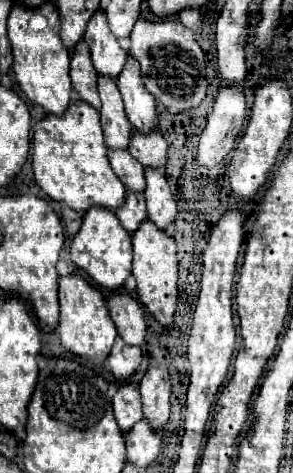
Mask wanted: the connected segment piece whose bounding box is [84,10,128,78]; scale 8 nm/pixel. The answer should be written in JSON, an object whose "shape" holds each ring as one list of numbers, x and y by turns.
{"shape":[[96,10,88,22,84,42,88,42,90,52,92,52,92,62,98,74,118,78,128,52,120,48,118,40,108,28,106,14,102,10]]}

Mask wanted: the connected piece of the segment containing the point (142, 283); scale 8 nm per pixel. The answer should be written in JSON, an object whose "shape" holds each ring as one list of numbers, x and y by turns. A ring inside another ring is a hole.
{"shape":[[148,218,138,226,132,234,134,246,134,264,132,274,136,276,136,288,140,302,148,308,148,312,160,322,160,326,170,326,176,310,176,280,178,280,178,260,176,260,176,240,162,228,158,228]]}

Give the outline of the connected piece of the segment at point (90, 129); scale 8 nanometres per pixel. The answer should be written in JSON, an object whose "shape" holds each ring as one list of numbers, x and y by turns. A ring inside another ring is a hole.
{"shape":[[84,100,70,102,62,116,46,114,34,124,32,168,38,186,50,198,68,204,76,212,88,210,92,206,116,210,124,202,126,188,110,168,106,144,102,138,100,114]]}

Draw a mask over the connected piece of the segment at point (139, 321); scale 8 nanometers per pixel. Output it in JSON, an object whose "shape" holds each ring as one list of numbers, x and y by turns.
{"shape":[[116,290,108,296,108,310,118,328,118,334,128,344,144,344,146,320,140,302,126,290]]}

